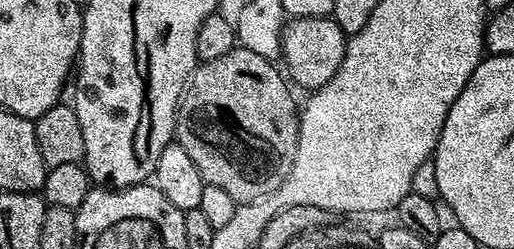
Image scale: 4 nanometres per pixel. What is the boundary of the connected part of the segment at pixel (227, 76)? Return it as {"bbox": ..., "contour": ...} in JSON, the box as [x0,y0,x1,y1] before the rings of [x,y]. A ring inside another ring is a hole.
{"bbox":[175,47,298,207],"contour":[[[243,47],[226,51],[226,55],[218,59],[201,61],[188,78],[184,95],[180,98],[180,107],[176,111],[175,144],[186,147],[205,185],[222,187],[222,191],[226,191],[226,195],[230,195],[230,199],[234,199],[240,207],[261,201],[288,178],[298,147],[298,101],[296,105],[285,74],[272,65],[275,64],[269,58],[254,55],[254,51]]]}

